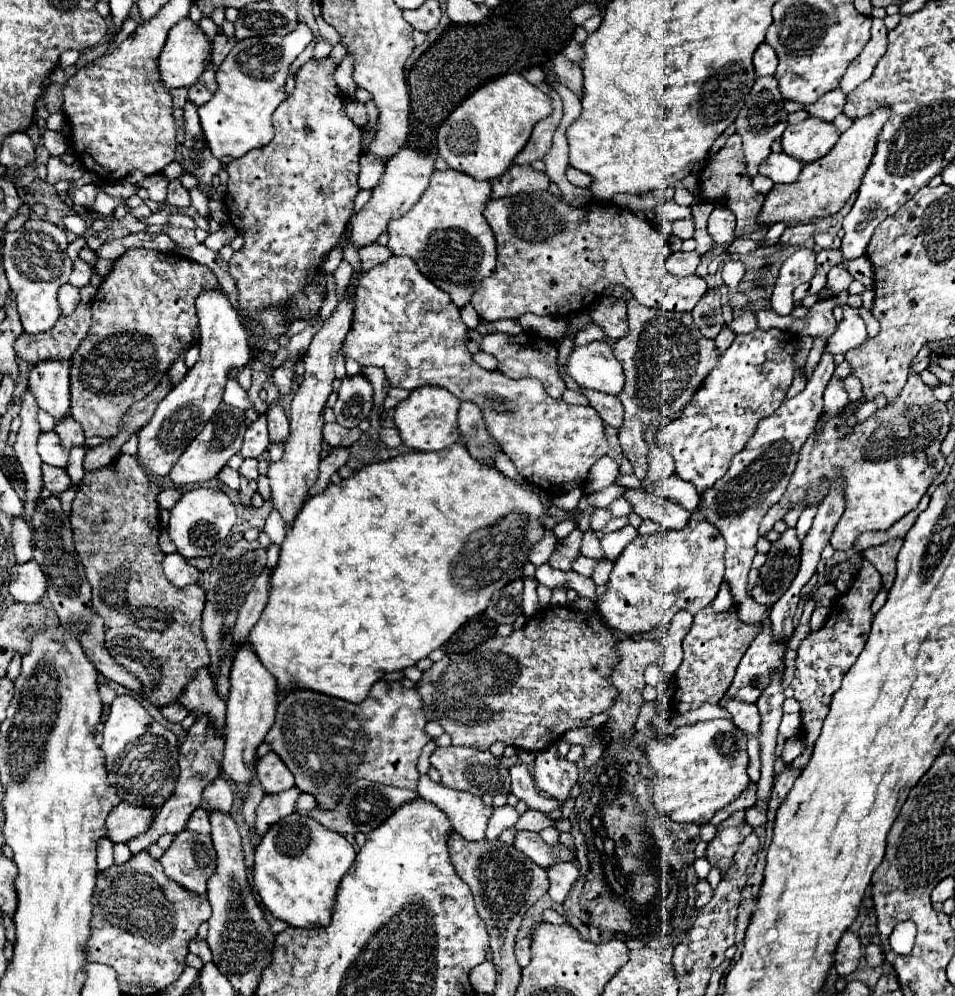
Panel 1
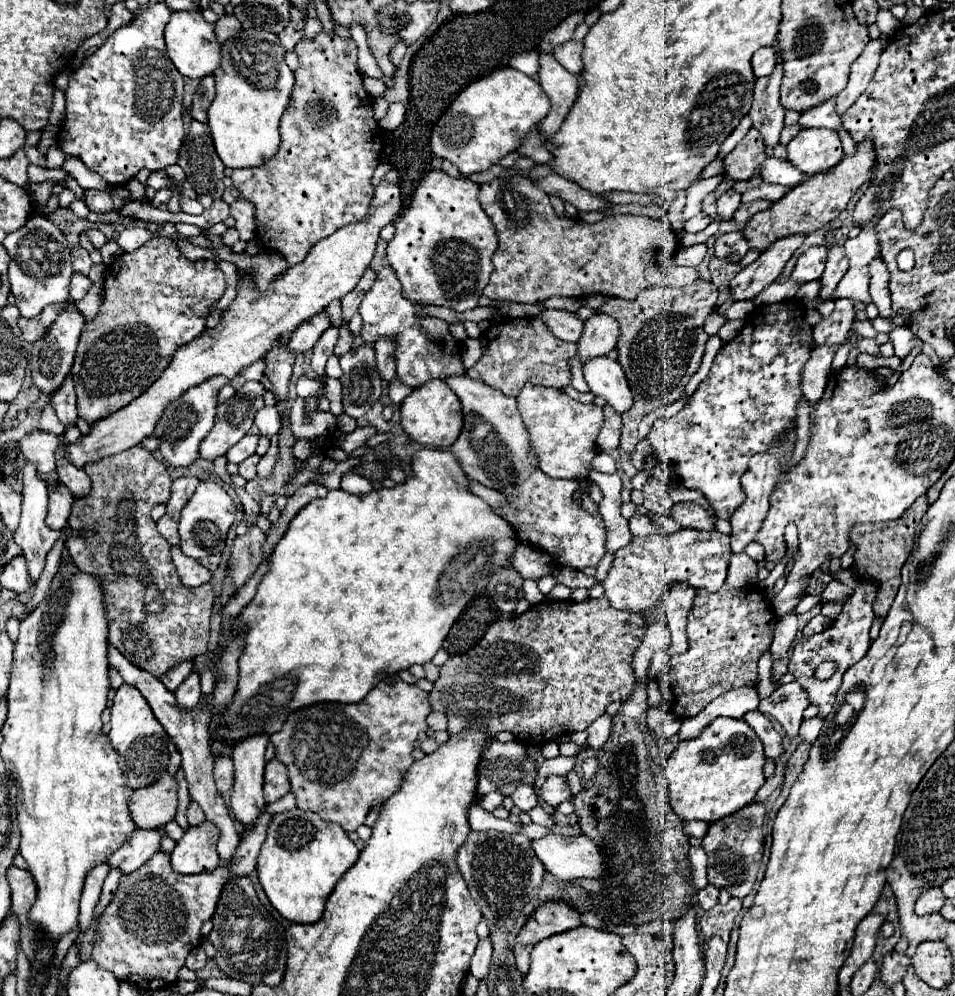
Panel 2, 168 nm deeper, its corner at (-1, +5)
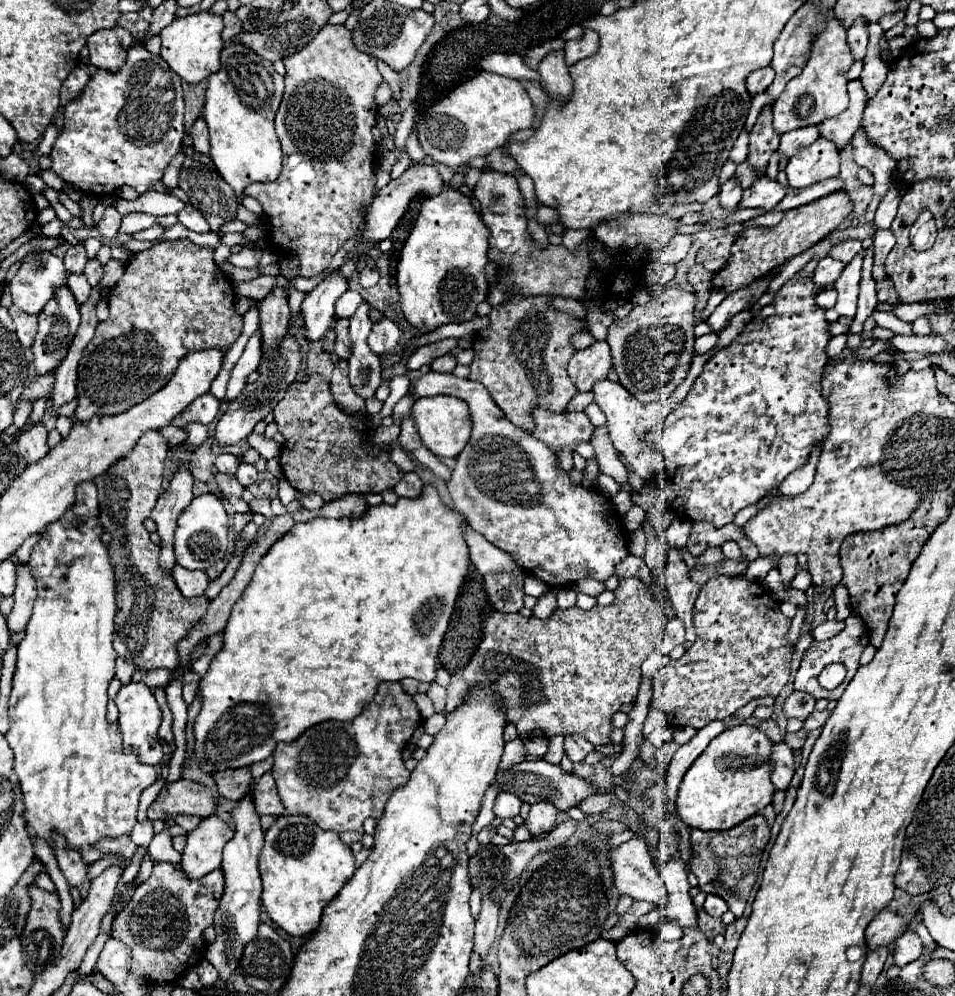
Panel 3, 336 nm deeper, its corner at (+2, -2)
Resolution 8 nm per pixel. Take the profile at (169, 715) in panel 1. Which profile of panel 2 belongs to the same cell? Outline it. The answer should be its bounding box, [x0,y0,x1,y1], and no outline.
[175,672,201,708]

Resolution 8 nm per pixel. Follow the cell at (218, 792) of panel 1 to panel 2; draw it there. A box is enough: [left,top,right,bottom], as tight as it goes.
[213,756,233,792]

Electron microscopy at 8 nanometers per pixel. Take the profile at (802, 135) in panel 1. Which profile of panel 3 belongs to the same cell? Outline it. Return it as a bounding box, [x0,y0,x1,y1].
[786,137,840,189]

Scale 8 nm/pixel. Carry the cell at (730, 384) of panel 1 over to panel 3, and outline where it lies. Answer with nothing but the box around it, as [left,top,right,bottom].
[648,277,830,527]

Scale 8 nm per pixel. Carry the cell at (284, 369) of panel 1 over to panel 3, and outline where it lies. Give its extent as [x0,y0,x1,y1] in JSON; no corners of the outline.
[302,275,348,343]

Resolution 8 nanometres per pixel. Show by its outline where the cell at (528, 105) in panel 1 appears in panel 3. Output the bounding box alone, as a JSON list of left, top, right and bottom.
[418,71,534,171]

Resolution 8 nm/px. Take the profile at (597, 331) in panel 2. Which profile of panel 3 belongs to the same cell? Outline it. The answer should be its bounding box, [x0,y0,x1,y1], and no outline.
[568,341,612,391]

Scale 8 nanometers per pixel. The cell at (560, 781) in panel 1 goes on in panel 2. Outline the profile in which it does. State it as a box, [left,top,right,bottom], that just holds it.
[541,776,573,808]

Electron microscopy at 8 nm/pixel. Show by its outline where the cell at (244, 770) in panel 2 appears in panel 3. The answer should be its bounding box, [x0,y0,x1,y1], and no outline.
[206,789,264,979]

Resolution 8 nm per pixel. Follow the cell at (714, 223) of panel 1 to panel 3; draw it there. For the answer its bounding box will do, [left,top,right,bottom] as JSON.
[718,179,742,211]

